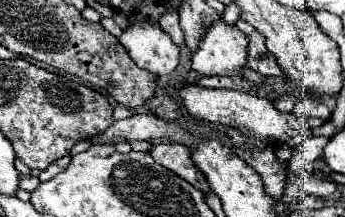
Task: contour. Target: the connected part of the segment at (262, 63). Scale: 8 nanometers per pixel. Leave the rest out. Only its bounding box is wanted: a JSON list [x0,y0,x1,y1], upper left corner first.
[235,19,283,75]

